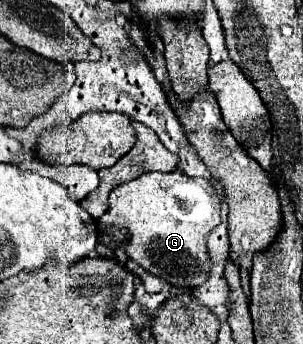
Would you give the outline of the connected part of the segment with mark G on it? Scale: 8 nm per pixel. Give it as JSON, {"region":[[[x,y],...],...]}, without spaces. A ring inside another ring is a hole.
{"region":[[[180,171],[170,173],[144,173],[138,179],[120,183],[110,193],[110,207],[98,219],[100,229],[122,227],[126,229],[126,241],[116,243],[126,251],[126,255],[144,267],[148,273],[168,281],[178,287],[196,287],[204,283],[210,271],[210,259],[206,253],[206,235],[220,223],[220,199],[222,195],[214,191],[214,187],[202,177],[188,177]]]}

